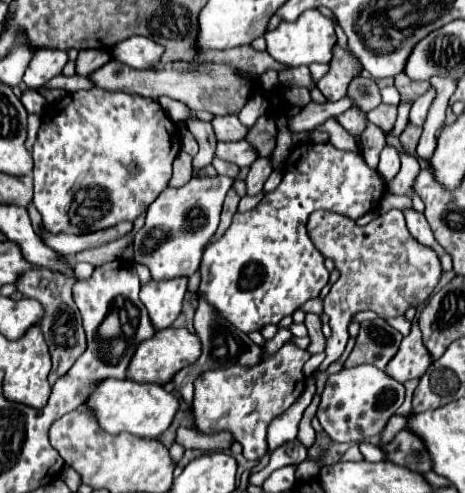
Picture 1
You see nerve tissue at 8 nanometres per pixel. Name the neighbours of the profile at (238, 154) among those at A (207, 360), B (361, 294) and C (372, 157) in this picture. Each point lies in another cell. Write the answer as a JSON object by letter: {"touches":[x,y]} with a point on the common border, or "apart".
{"A":"apart","B":"apart","C":"apart"}

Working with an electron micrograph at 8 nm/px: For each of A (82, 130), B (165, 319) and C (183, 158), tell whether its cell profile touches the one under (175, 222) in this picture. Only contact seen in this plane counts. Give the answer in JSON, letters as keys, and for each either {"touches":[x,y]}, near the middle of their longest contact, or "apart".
{"A":{"touches":[154,198]},"B":{"touches":[169,277]},"C":{"touches":[184,184]}}

